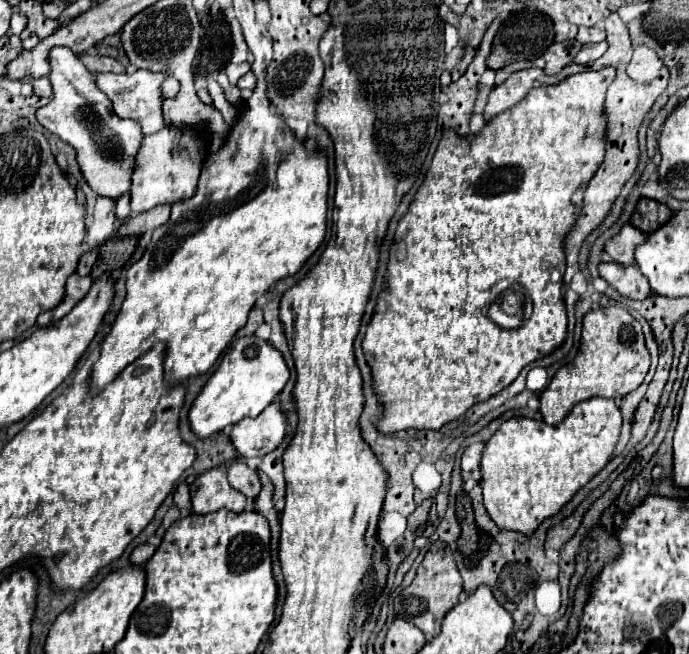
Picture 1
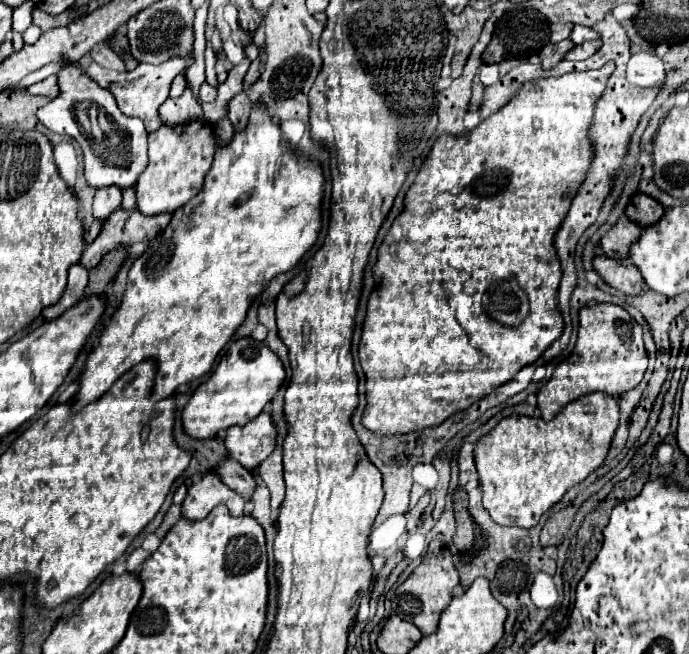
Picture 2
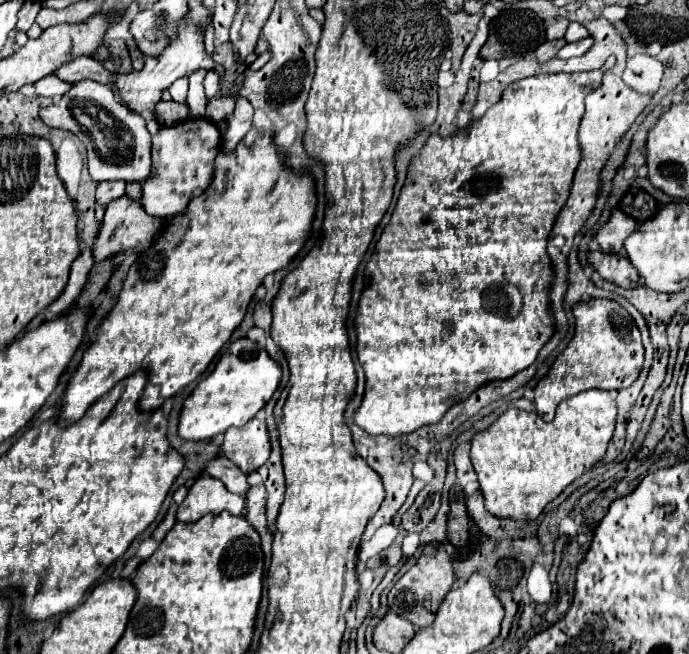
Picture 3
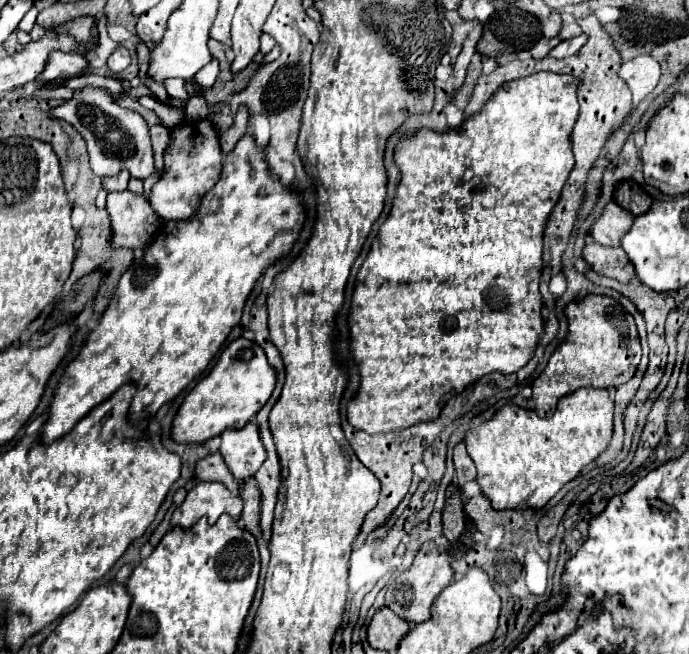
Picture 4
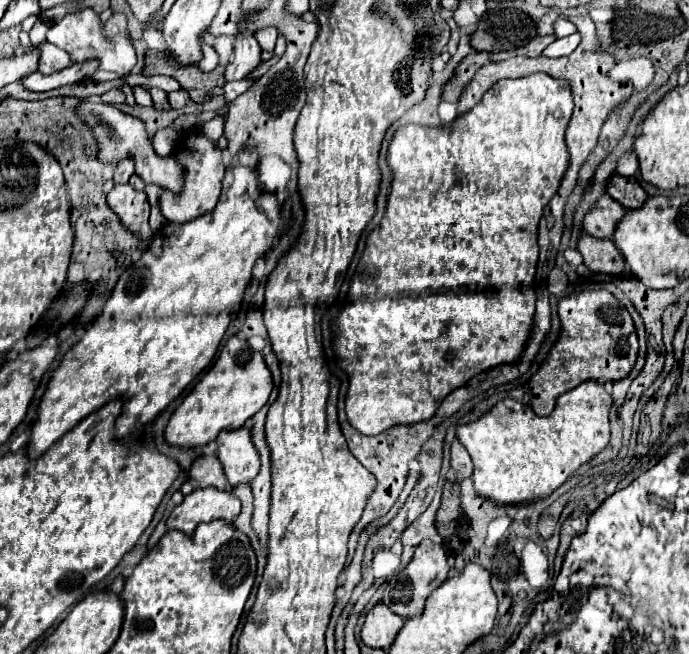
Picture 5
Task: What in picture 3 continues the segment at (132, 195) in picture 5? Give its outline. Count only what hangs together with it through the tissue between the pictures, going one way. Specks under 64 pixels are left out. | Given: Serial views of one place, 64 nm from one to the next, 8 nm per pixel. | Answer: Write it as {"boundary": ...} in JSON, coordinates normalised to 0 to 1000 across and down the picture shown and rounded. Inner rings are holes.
{"boundary":[[[186,297],[163,306],[154,318],[148,349],[145,349],[145,361],[142,361],[142,367],[136,373],[136,382],[134,382],[136,401],[148,401],[157,391],[180,385],[180,382],[209,385],[209,379],[215,379],[215,373],[221,373],[221,367],[226,364],[226,355],[232,355],[235,346],[238,346],[238,336],[212,327],[203,306],[192,306]]]}

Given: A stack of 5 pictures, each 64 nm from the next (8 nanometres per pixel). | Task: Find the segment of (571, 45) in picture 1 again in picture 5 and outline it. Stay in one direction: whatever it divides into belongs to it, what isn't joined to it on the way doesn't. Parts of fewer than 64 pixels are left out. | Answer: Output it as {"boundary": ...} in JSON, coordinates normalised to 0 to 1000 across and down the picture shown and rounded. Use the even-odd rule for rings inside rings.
{"boundary":[[[778,55],[763,67],[763,83],[766,86],[784,86],[787,76],[804,61],[804,55]]]}

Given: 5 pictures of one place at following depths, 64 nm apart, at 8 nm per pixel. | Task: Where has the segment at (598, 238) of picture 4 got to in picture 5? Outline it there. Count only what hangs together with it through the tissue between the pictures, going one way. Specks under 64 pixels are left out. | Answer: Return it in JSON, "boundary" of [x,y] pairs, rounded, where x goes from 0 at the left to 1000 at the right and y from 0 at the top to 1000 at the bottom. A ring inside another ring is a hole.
{"boundary":[[[877,297],[868,303],[868,309],[859,315],[859,321],[851,324],[851,330],[845,336],[845,349],[856,361],[885,367],[888,349],[894,349],[894,336],[900,336],[900,330],[906,330],[906,318],[900,312],[894,312],[894,306],[888,306],[882,297]]]}

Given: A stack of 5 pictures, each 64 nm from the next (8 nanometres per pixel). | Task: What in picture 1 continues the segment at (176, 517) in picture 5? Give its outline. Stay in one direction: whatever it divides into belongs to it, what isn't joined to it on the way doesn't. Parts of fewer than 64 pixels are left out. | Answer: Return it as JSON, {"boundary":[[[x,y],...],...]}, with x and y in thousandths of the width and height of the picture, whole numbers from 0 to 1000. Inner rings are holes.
{"boundary":[[[316,713],[282,734],[276,743],[276,768],[282,786],[305,786],[319,777],[331,777],[343,786],[354,780],[357,761],[331,740],[325,722],[328,713]]]}

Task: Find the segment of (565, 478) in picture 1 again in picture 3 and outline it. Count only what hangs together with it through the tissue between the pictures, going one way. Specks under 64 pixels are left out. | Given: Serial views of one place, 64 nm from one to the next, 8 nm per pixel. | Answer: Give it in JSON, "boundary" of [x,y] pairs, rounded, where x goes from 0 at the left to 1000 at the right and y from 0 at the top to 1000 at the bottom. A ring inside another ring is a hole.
{"boundary":[[[848,596],[827,606],[807,624],[801,645],[784,642],[778,630],[763,630],[752,624],[734,627],[714,651],[691,661],[682,673],[682,700],[694,725],[697,749],[705,761],[705,777],[723,792],[743,795],[775,795],[790,780],[790,774],[804,765],[827,737],[845,728],[859,709],[877,700],[882,676],[888,670],[894,648],[894,612],[888,599]]]}

